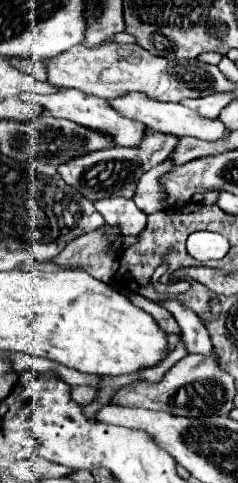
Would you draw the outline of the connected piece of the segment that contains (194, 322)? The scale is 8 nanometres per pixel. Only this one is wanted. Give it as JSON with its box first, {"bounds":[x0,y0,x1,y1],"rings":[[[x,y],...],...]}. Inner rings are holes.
{"bounds":[165,301,213,355],"rings":[[[175,301],[165,303],[165,309],[169,309],[173,313],[173,317],[177,319],[181,333],[185,337],[183,345],[189,355],[209,355],[209,351],[213,351],[209,333],[205,329],[205,325],[201,323],[201,319],[193,311],[189,311],[187,307],[183,307]]]}

